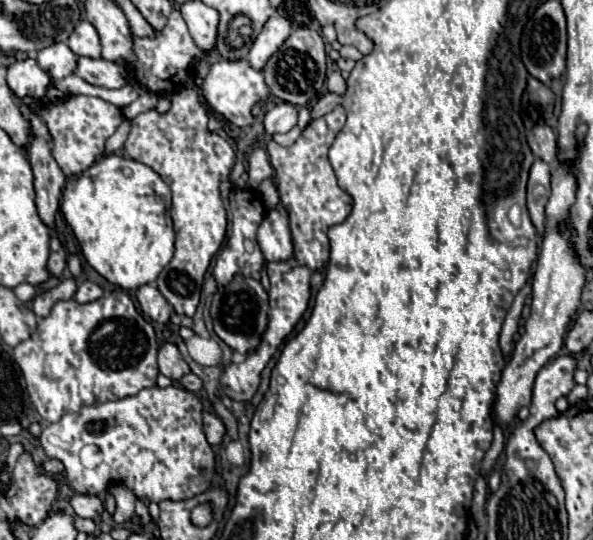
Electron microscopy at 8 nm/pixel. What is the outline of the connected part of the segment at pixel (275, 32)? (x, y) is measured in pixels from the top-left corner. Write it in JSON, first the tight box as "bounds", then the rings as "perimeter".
{"bounds":[248,16,292,70],"perimeter":[[[272,16],[266,26],[262,28],[262,32],[258,34],[258,38],[254,40],[248,60],[256,70],[262,70],[264,64],[268,62],[268,58],[282,46],[282,42],[290,36],[292,28],[290,22],[284,16]]]}

